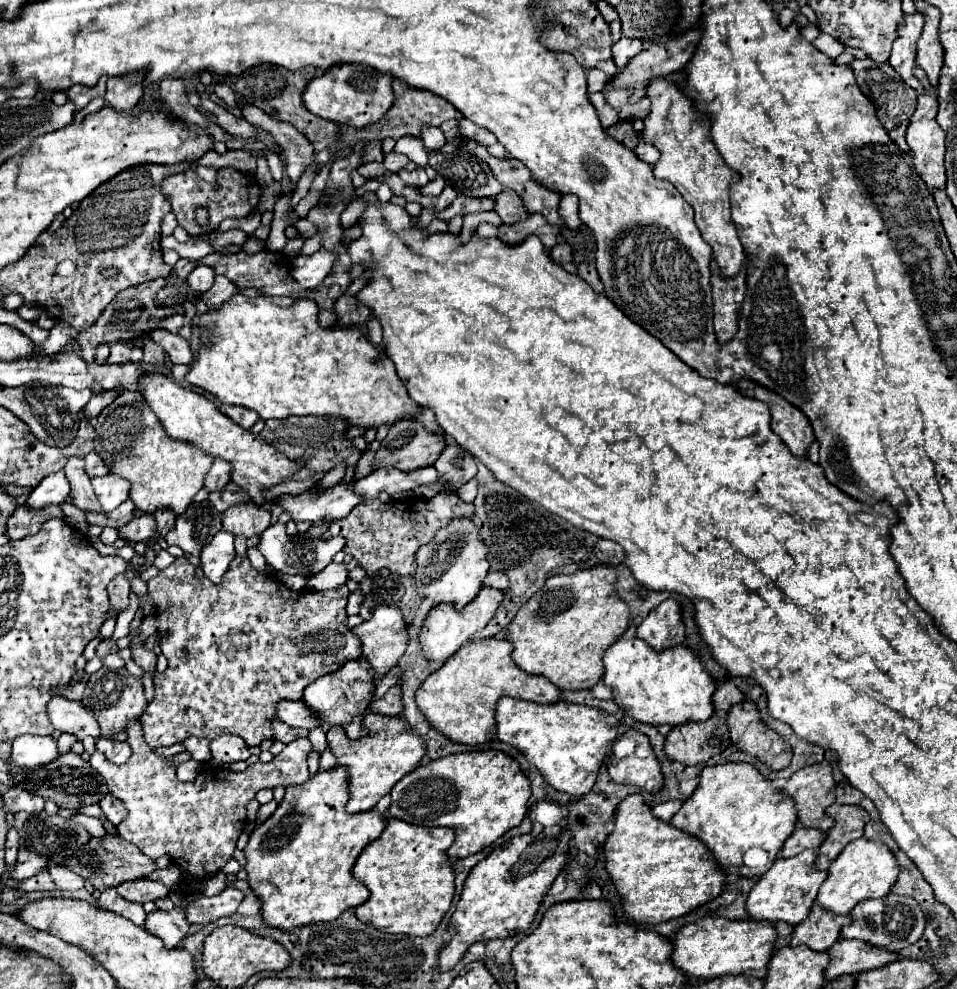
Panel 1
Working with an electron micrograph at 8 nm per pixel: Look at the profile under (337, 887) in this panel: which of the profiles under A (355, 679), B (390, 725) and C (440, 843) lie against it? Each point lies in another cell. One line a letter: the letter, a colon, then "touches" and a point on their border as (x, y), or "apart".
A: apart
B: touches (348, 794)
C: touches (355, 861)

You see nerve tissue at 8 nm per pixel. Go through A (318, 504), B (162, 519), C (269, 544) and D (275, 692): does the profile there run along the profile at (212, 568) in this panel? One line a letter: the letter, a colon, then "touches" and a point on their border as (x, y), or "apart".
A: apart
B: apart
C: apart
D: touches (222, 576)

